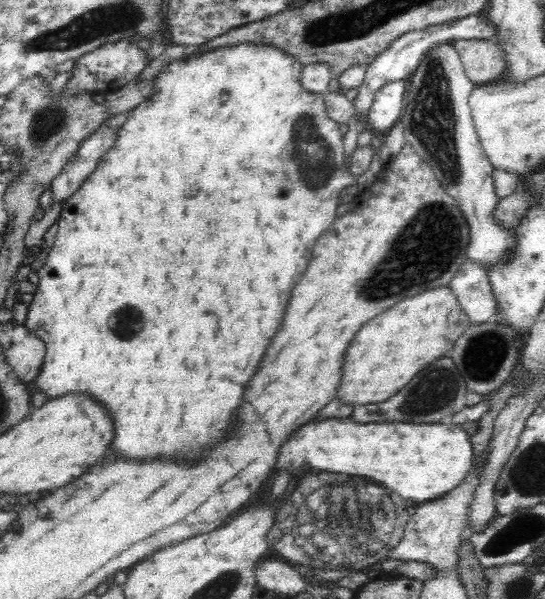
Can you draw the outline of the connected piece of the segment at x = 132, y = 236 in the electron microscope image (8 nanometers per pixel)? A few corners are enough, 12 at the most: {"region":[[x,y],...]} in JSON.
{"region":[[183,57],[62,205],[31,395],[235,425],[357,184],[301,65]]}

